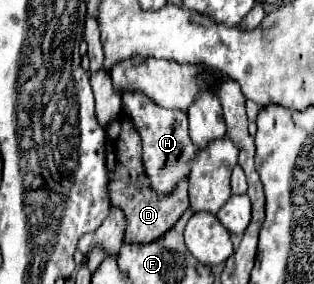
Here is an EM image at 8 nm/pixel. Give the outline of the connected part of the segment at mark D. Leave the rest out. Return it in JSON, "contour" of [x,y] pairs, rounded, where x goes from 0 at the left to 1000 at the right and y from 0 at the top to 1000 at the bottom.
{"contour":[[[379,405],[379,426],[366,426],[347,447],[347,468],[341,468],[341,602],[347,602],[347,715],[379,729],[404,764],[398,856],[475,856],[500,842],[513,820],[538,813],[564,785],[564,771],[583,757],[583,743],[602,729],[589,630],[576,630],[576,644],[564,651],[564,665],[551,665],[545,687],[513,694],[475,673],[475,644],[462,637],[455,595],[449,595],[449,496],[436,496],[436,468],[424,468],[424,440],[411,440],[411,426],[398,426],[398,412],[385,405]]]}

